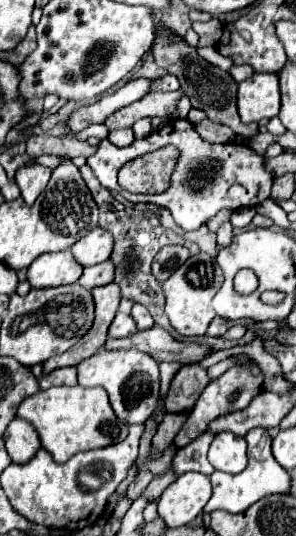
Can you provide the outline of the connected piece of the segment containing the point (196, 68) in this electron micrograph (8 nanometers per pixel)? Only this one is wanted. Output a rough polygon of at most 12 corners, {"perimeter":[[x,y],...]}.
{"perimeter":[[164,30],[152,52],[178,76],[194,108],[252,138],[242,124],[230,72],[208,64],[184,38]]}

